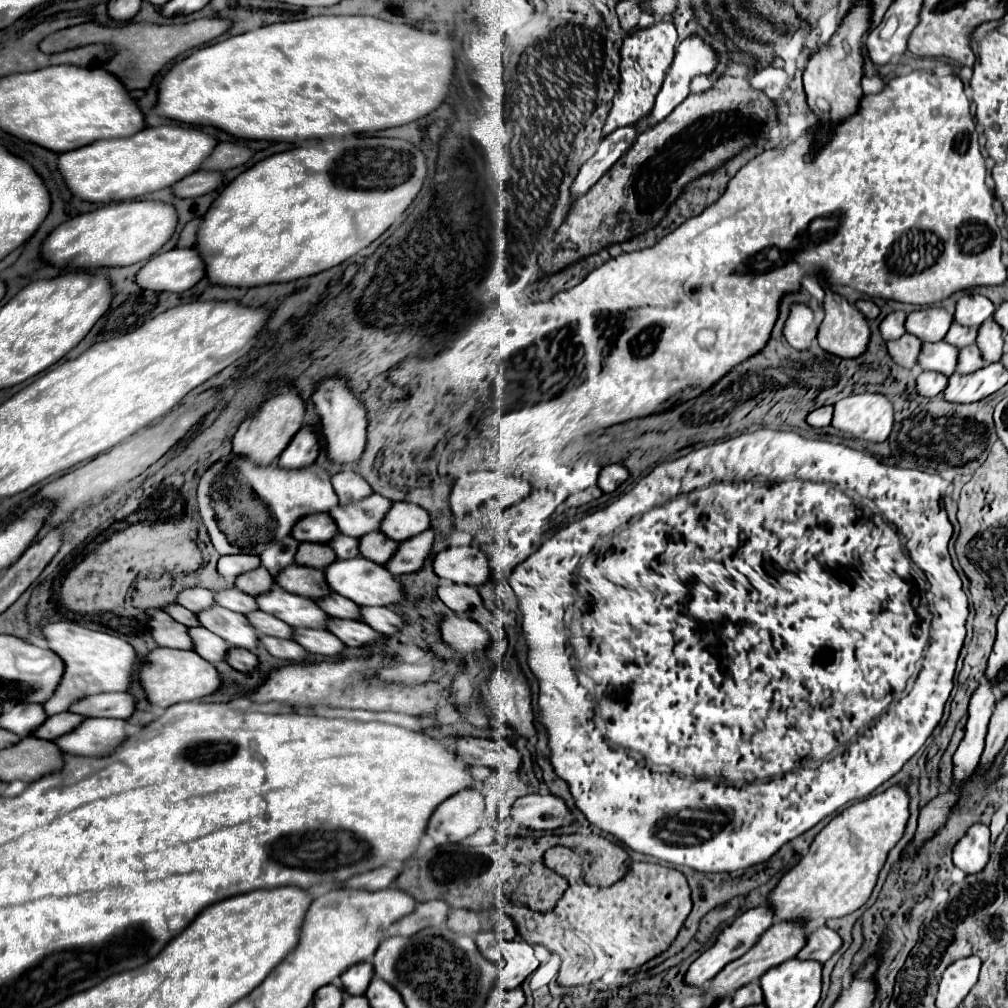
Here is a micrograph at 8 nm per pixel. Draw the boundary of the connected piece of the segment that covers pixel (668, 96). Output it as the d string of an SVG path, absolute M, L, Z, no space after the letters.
M696 34L684 38L684 40L678 44L676 50L678 50L678 52L676 52L676 56L674 56L674 62L672 62L672 66L670 66L670 70L668 70L668 74L666 74L666 78L664 78L664 84L662 84L662 88L660 88L660 92L658 92L658 100L656 100L656 104L654 104L654 114L650 114L650 118L646 118L644 124L640 124L642 132L644 132L646 128L654 126L656 122L664 120L664 118L690 94L690 82L692 82L696 76L710 76L710 74L714 74L714 70L716 70L716 66L718 66L718 54L716 54L716 50L714 50L712 46L708 46L708 44L706 44L700 36L696 36Z

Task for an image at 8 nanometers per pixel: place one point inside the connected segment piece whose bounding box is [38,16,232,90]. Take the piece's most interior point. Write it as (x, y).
(142, 48)

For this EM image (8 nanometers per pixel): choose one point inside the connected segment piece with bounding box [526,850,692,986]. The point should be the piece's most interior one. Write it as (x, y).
(592, 929)

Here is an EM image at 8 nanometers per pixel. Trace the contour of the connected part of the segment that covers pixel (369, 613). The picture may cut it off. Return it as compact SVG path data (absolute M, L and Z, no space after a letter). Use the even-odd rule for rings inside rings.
M362 608L362 622L366 622L368 626L372 626L374 630L386 634L386 636L394 636L396 632L400 632L400 628L406 624L406 620L396 614L390 608Z

